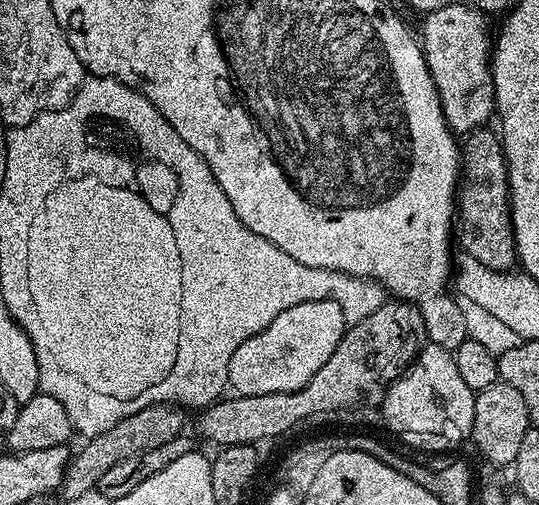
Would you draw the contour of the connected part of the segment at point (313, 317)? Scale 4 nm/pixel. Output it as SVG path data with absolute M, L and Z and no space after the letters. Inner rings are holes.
M298 302L290 310L282 310L266 330L246 338L234 358L230 358L228 383L231 391L238 396L278 394L293 392L310 382L326 362L330 354L342 342L346 325L338 302Z

